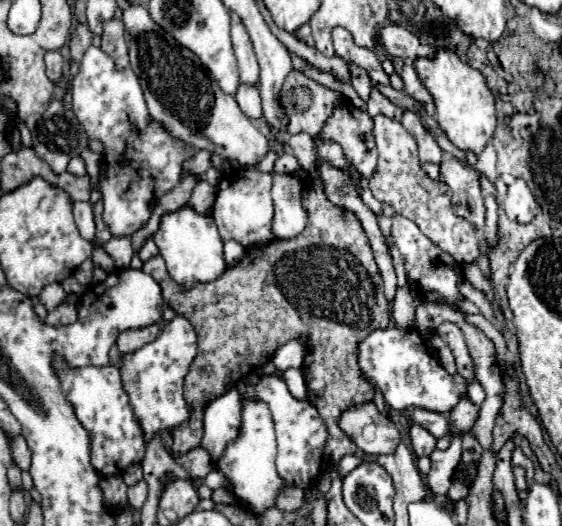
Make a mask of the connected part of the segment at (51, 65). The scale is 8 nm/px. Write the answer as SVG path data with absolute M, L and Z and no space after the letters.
M48 51L44 55L44 63L46 63L46 75L50 81L60 81L62 77L62 61L60 61L60 53L58 51Z

